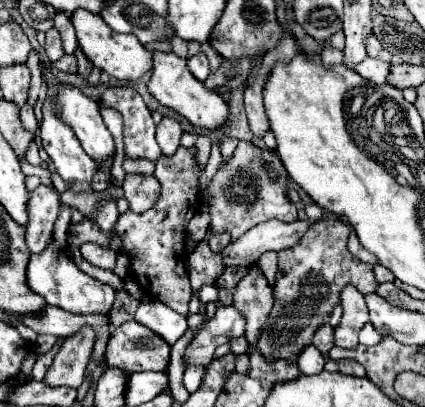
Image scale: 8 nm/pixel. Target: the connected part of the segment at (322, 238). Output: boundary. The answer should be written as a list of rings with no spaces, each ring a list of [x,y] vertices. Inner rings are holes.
[[[336,218],[314,222],[308,232],[292,248],[278,252],[278,272],[272,288],[274,306],[270,320],[260,328],[256,350],[268,360],[290,360],[296,364],[298,354],[312,344],[314,332],[330,322],[334,306],[340,304],[340,292],[346,284],[356,286],[362,294],[374,292],[378,282],[372,266],[356,260],[348,250],[350,226]]]

